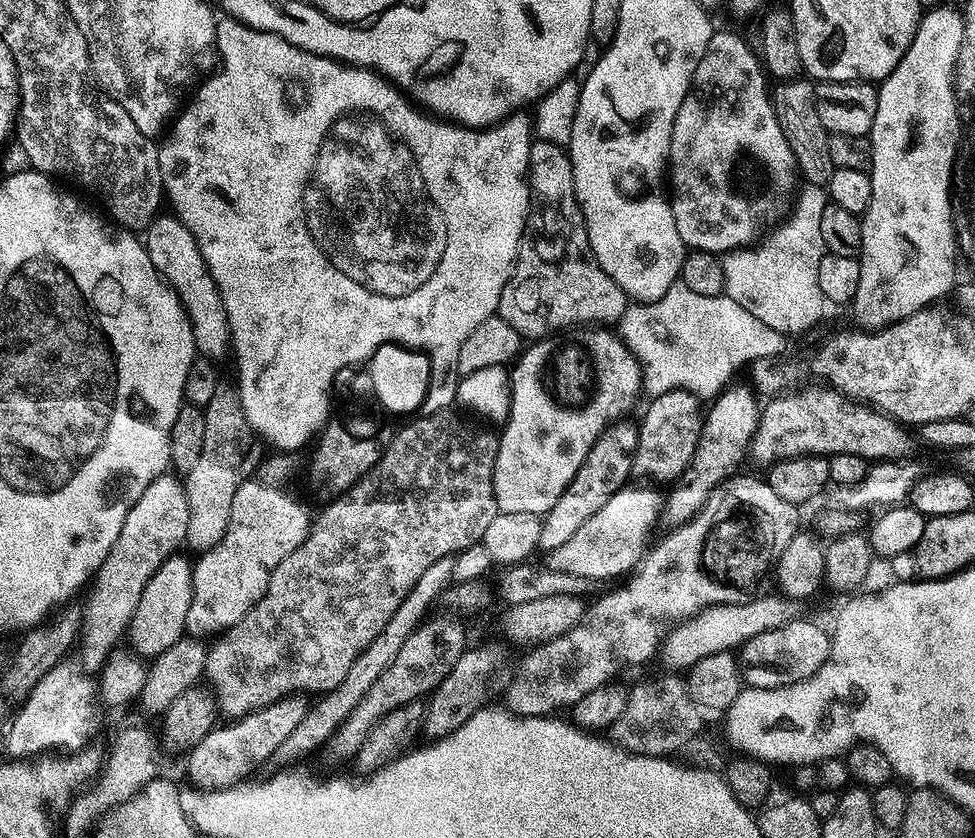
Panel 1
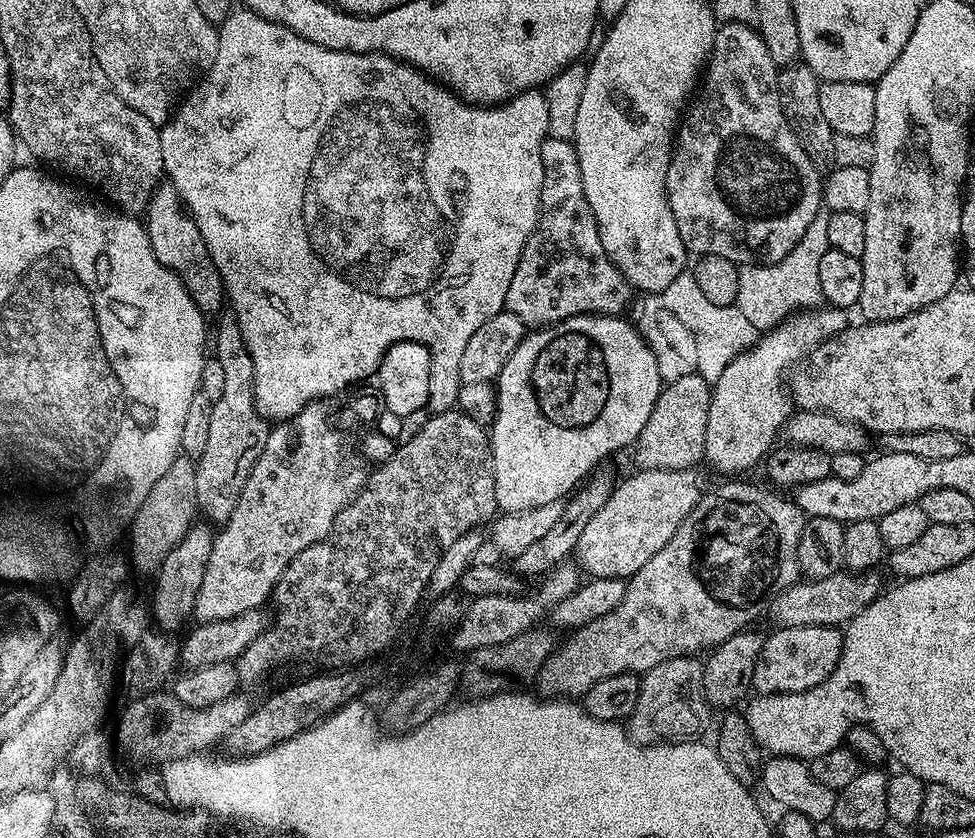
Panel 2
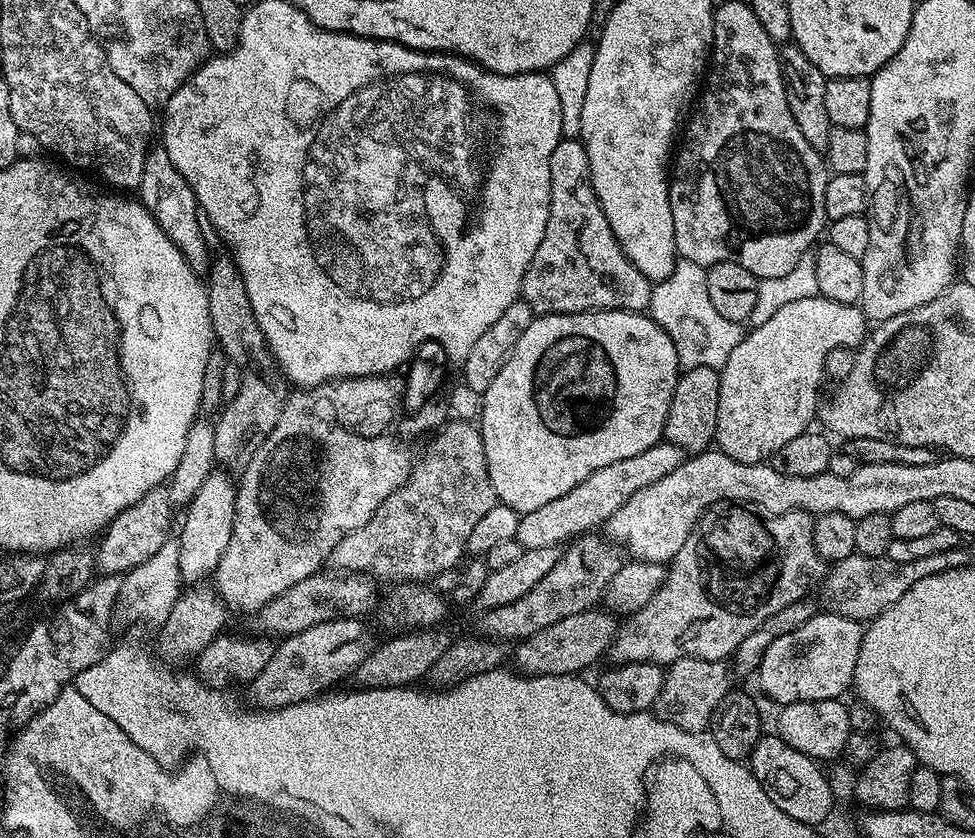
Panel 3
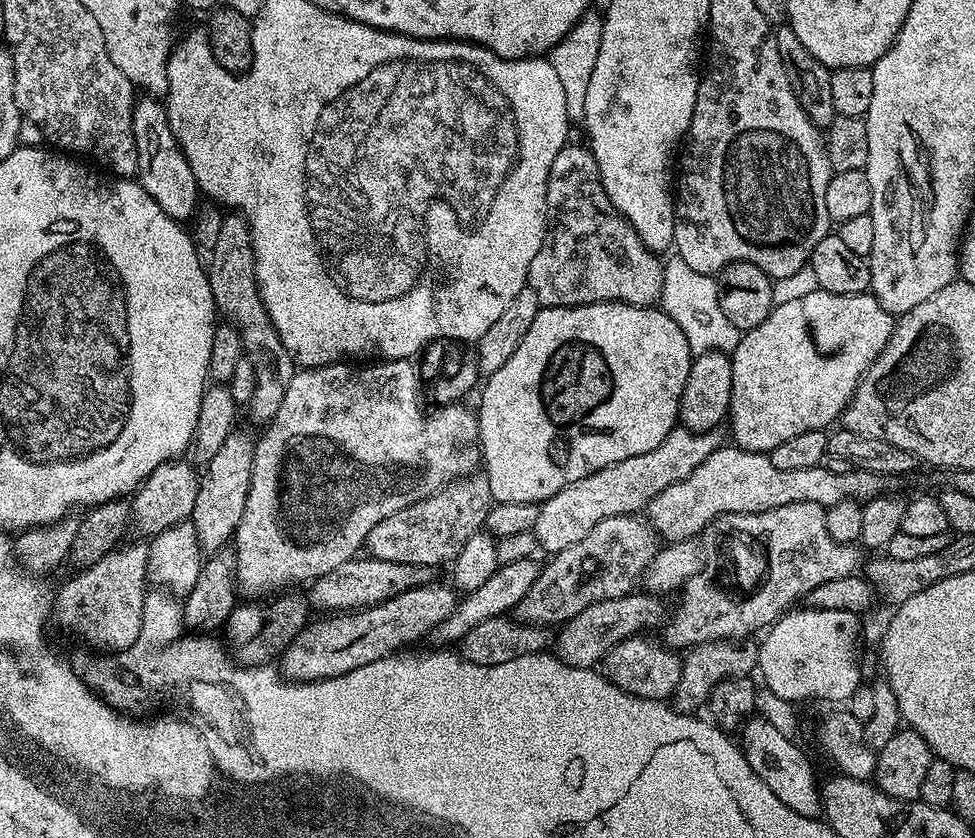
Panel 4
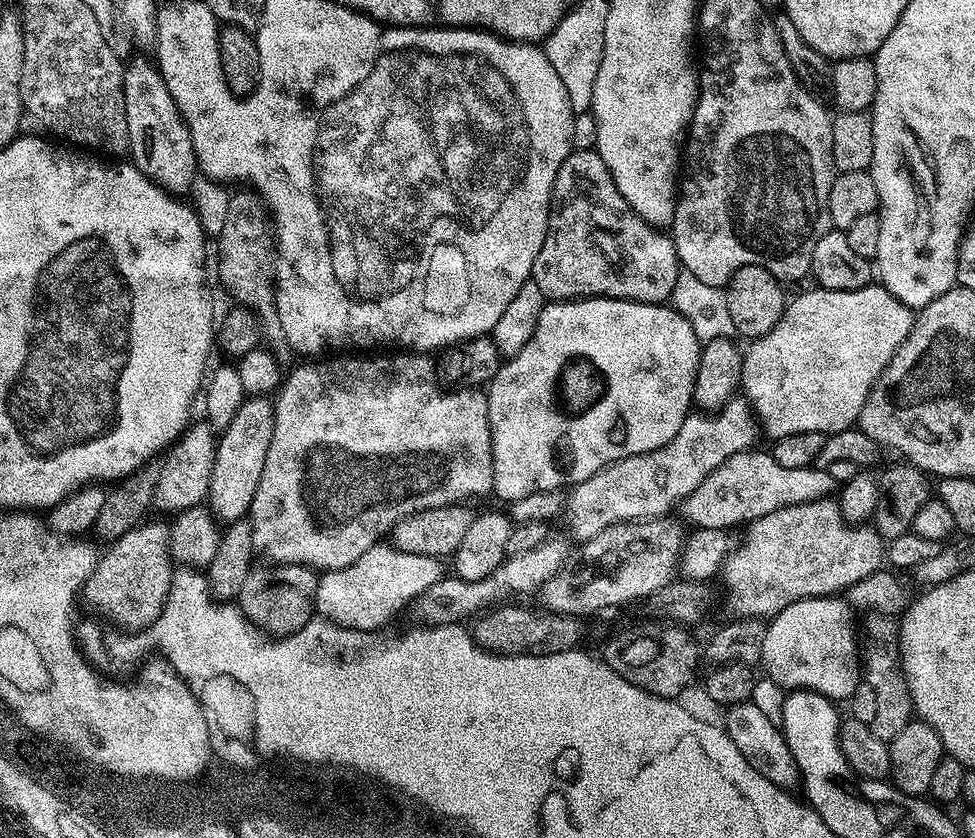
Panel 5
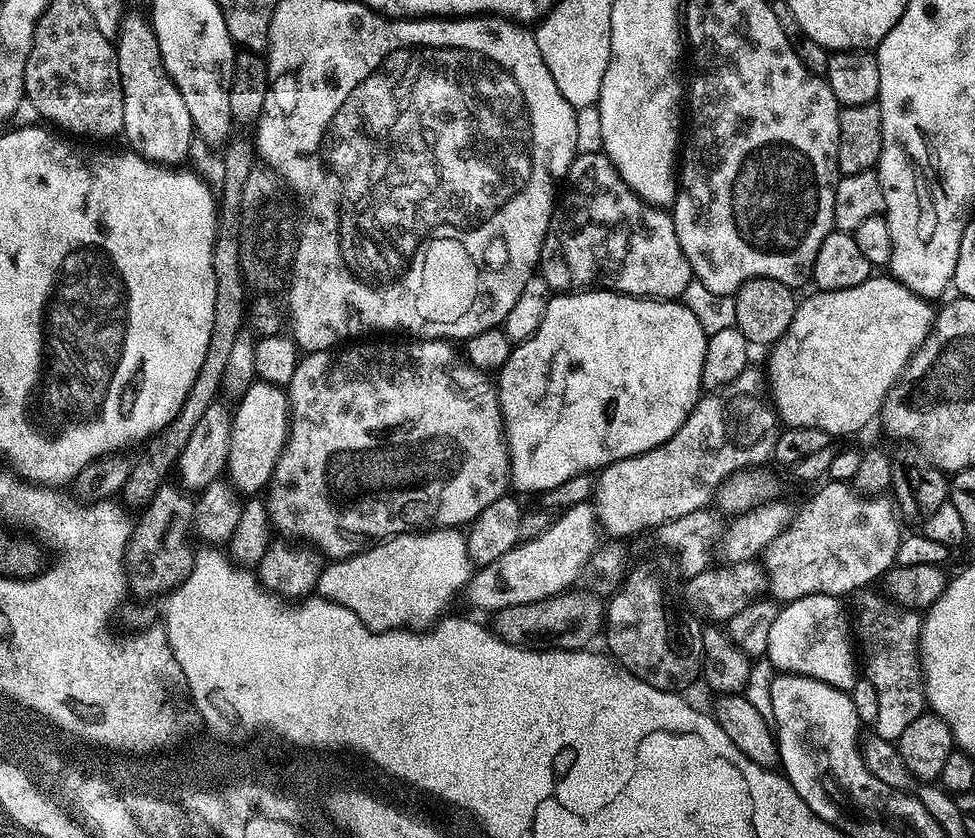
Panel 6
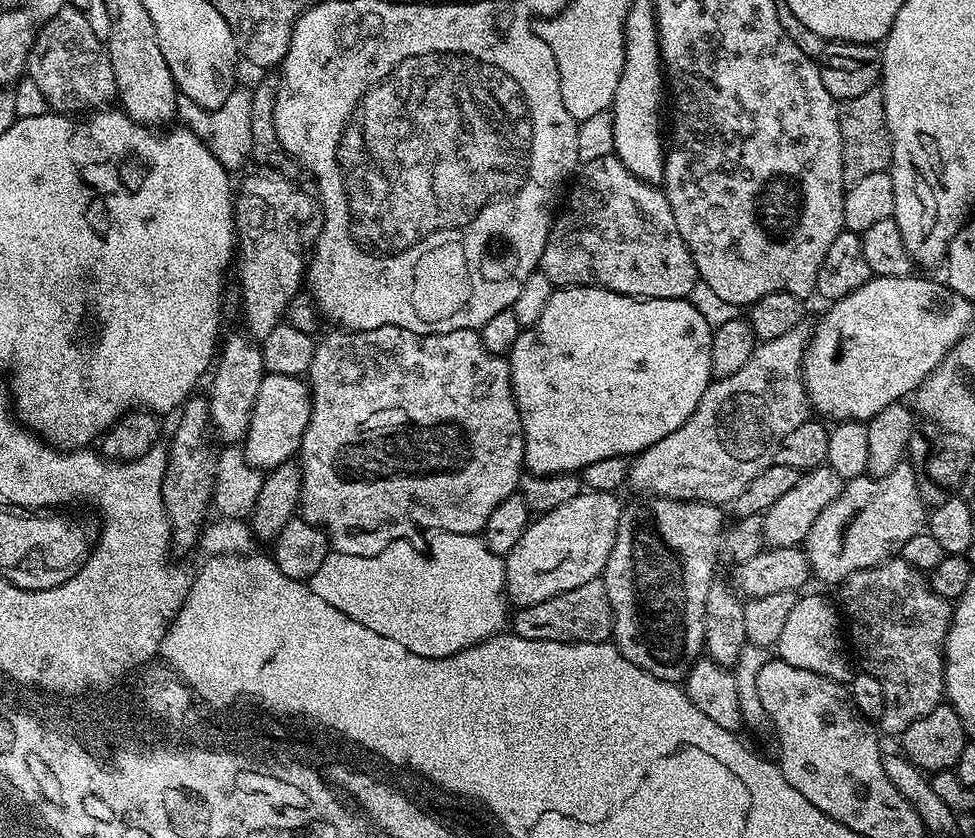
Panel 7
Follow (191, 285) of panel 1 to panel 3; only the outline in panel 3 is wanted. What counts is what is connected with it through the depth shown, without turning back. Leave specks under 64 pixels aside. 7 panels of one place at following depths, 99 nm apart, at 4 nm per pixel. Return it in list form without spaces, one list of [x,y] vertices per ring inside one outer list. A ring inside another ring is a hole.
[[[162,146],[149,147],[146,154],[146,166],[142,166],[142,182],[138,189],[138,199],[149,214],[162,226],[162,230],[178,246],[182,258],[197,274],[207,273],[210,267],[210,249],[206,238],[202,238],[202,226],[198,226],[200,204],[196,200],[194,190],[190,190],[190,182],[178,174],[178,166],[170,162],[170,154]]]

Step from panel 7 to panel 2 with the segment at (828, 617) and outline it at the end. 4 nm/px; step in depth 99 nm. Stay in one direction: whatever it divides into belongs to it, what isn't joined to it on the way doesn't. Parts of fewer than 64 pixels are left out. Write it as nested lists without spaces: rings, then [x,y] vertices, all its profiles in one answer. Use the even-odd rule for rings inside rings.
[[[798,626],[797,628],[776,628],[773,636],[769,635],[762,646],[762,654],[758,654],[758,662],[754,666],[752,688],[757,693],[773,696],[779,692],[801,692],[818,686],[838,666],[838,658],[844,649],[844,634],[839,627],[823,628],[822,626]]]

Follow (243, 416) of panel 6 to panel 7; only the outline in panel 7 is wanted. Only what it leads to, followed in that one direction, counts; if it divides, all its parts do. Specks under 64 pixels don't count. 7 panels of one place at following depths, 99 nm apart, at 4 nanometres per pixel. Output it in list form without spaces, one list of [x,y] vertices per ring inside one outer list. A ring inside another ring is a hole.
[[[267,373],[258,386],[258,398],[254,398],[254,410],[250,414],[250,426],[242,441],[246,462],[259,470],[271,470],[300,451],[302,434],[310,422],[312,397],[308,385],[299,376]]]

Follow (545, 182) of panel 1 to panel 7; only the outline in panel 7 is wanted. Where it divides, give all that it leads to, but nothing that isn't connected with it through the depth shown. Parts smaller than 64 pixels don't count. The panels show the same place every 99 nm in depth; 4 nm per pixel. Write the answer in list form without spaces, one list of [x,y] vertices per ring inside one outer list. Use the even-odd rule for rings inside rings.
[[[613,154],[580,164],[567,196],[568,205],[564,213],[553,219],[552,229],[548,231],[546,250],[542,250],[539,267],[539,271],[544,272],[556,288],[605,288],[642,300],[683,300],[691,297],[698,283],[694,258],[686,242],[682,242],[682,234],[678,234],[678,222],[674,222],[670,202],[657,185],[647,184],[626,170],[626,166],[622,166]]]

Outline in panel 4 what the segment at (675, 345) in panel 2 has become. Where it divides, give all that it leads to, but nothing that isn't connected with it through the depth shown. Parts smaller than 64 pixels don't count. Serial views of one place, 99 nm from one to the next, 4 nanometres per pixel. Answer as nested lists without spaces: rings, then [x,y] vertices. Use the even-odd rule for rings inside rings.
[[[673,255],[671,259],[672,261],[667,261],[664,264],[664,281],[662,282],[662,294],[658,301],[659,307],[667,316],[674,318],[674,322],[678,322],[682,334],[686,334],[686,342],[693,354],[702,352],[727,352],[731,354],[738,346],[742,332],[741,329],[734,326],[734,322],[730,322],[730,318],[726,318],[726,314],[722,314],[720,285],[717,277],[715,275],[707,276],[698,270],[690,270],[690,266],[686,266],[686,262],[681,256]]]

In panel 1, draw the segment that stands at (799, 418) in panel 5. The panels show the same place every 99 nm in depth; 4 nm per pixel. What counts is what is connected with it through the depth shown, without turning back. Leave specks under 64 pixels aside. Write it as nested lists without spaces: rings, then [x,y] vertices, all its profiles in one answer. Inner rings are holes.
[[[729,386],[711,401],[706,415],[700,425],[700,441],[694,450],[694,458],[688,463],[682,482],[669,496],[666,496],[666,516],[668,512],[669,529],[679,528],[687,520],[692,520],[700,513],[704,503],[710,498],[714,489],[737,471],[736,468],[746,458],[746,449],[756,432],[756,423],[760,420],[758,396],[751,387],[735,388]]]

